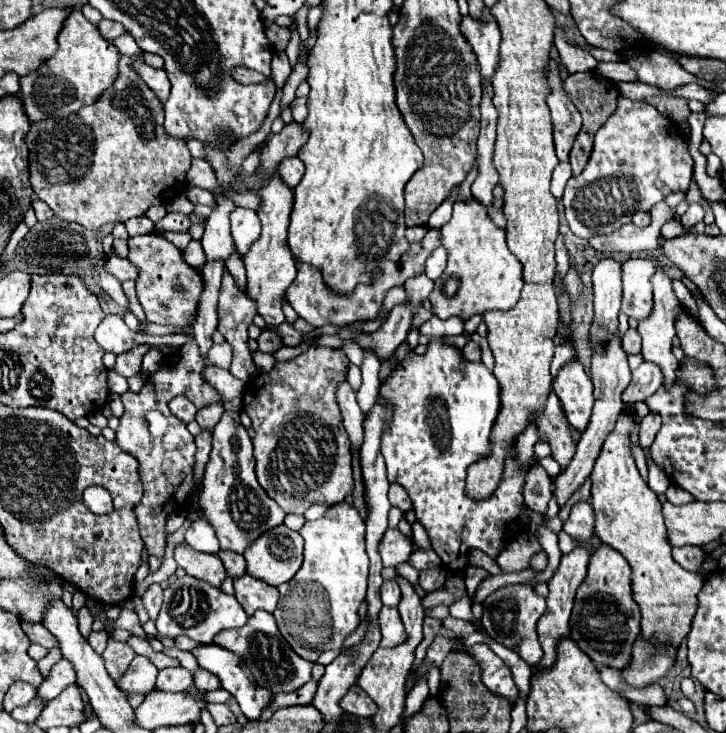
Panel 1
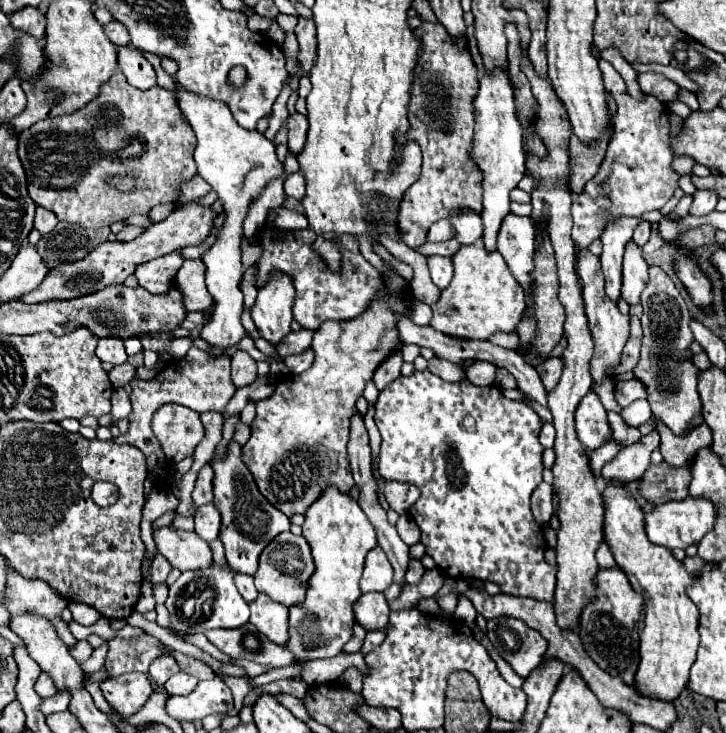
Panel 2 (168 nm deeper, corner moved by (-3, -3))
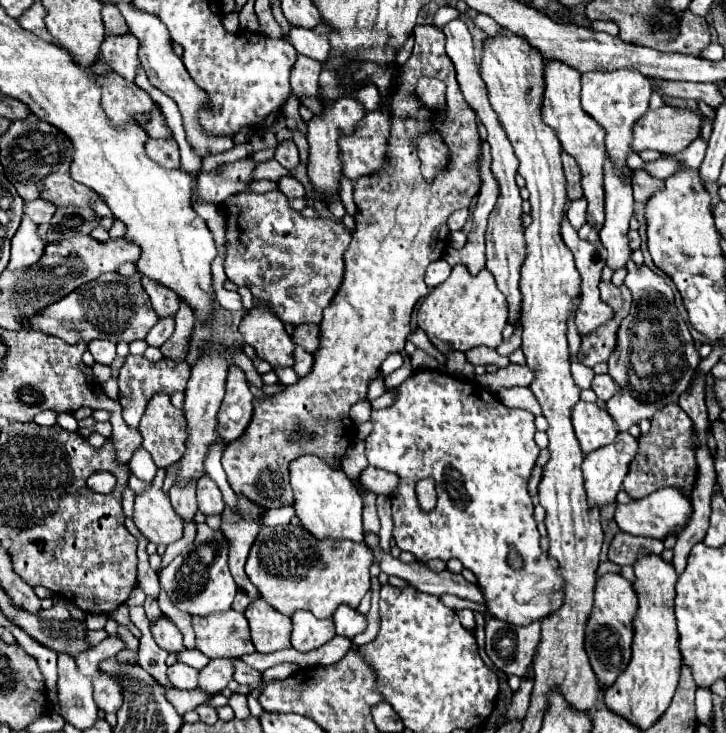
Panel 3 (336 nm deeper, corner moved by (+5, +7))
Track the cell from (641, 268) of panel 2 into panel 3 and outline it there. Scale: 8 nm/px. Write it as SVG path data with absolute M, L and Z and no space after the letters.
M612 162L604 164L604 192L606 192L606 222L600 232L600 242L608 250L606 264L614 272L626 268L632 258L632 248L628 244L628 224L632 218L632 188L622 182L616 172L612 172Z

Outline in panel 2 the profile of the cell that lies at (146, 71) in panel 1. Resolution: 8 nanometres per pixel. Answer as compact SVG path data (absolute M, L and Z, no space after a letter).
M132 46L118 48L118 68L126 76L128 84L138 90L148 90L156 86L156 72L152 64Z

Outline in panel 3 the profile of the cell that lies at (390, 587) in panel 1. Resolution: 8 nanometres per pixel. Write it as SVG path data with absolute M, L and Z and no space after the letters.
M342 604L334 612L334 624L336 624L336 634L354 638L356 634L362 634L366 630L368 620L366 614L358 612L356 608L350 608L348 604Z

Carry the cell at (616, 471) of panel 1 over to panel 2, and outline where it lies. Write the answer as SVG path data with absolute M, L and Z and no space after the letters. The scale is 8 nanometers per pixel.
M620 484L604 488L604 540L610 546L616 564L628 576L632 588L644 596L644 614L640 620L640 664L634 688L646 698L674 702L688 684L688 670L696 660L700 642L698 608L686 596L686 584L692 582L680 560L668 548L656 546L646 538L644 512L630 492Z

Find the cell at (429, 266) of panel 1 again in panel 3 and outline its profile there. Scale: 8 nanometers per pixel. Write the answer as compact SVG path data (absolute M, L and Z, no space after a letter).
M440 258L440 260L434 260L434 262L430 262L430 266L428 266L428 270L426 270L426 284L428 284L428 288L436 288L438 284L442 284L448 276L450 276L450 264L444 260L444 258Z

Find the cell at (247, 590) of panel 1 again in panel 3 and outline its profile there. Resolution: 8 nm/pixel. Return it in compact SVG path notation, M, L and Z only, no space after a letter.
M264 598L252 600L244 616L250 622L252 642L258 652L266 654L290 648L290 618L272 608Z

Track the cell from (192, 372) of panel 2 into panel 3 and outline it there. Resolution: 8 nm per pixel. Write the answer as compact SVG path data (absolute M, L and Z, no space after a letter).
M128 354L124 366L120 368L118 380L120 380L120 404L122 404L124 422L130 428L138 428L140 418L144 414L144 406L148 404L148 396L152 398L158 392L174 394L186 390L186 384L190 380L190 364L186 360L170 360L170 358L162 358L158 364L152 364L144 356Z

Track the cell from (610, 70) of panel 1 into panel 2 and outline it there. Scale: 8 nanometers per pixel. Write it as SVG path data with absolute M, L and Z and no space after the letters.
M654 72L638 74L638 84L644 94L652 94L652 96L660 98L660 102L664 102L664 104L674 102L680 94L680 86L676 82L668 80L662 74L654 74Z

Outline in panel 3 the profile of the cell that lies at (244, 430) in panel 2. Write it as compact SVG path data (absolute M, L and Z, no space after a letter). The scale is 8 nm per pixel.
M230 366L226 380L226 396L218 412L216 432L232 442L242 436L252 418L252 392L246 382L246 374L238 366Z

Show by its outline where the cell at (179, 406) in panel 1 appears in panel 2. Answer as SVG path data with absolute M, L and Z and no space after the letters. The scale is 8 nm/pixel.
M164 404L152 418L152 430L170 464L178 464L188 454L194 454L204 438L198 412L180 404Z

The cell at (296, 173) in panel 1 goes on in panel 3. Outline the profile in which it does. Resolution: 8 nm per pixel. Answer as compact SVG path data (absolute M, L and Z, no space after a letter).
M282 176L278 180L278 190L286 198L302 198L304 196L304 186L294 176Z

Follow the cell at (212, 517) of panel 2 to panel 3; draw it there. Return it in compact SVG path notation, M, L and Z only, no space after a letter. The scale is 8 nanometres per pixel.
M202 476L198 480L198 510L206 516L222 514L222 510L224 510L222 494L220 494L216 482L210 480L208 476Z

